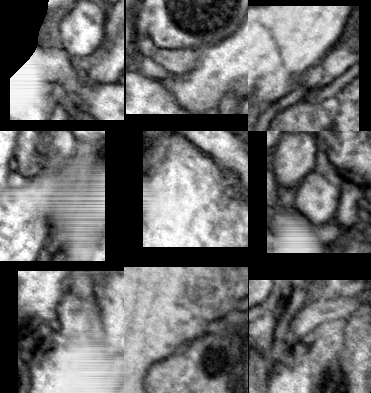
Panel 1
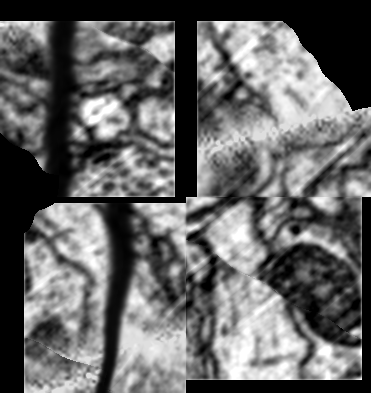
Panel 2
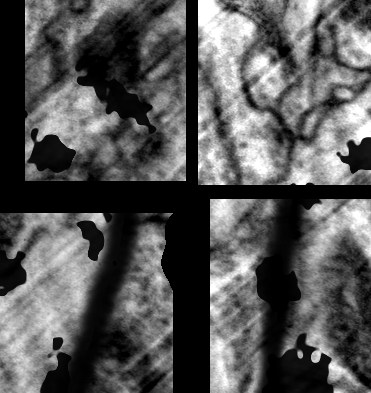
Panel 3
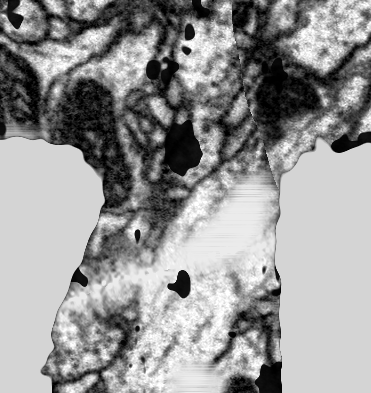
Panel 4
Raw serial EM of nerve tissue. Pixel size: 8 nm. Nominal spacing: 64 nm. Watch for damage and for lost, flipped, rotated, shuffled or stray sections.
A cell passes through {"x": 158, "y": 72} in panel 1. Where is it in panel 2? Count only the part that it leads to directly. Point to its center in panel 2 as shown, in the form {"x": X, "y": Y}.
{"x": 272, "y": 200}

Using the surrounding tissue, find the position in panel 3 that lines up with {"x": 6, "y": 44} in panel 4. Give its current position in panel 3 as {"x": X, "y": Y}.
{"x": 356, "y": 380}

